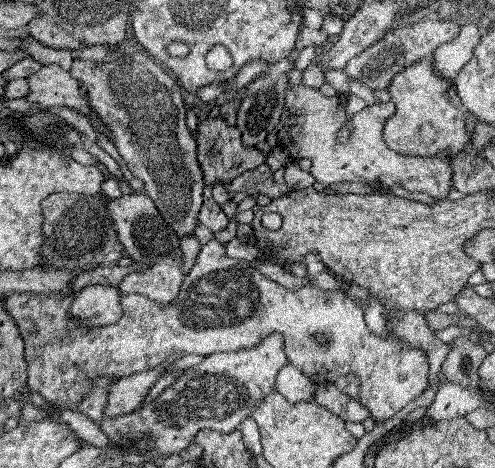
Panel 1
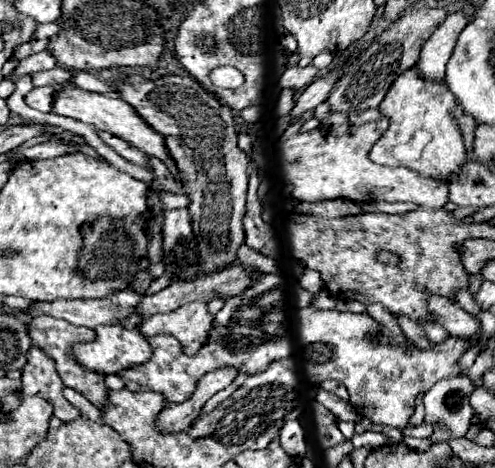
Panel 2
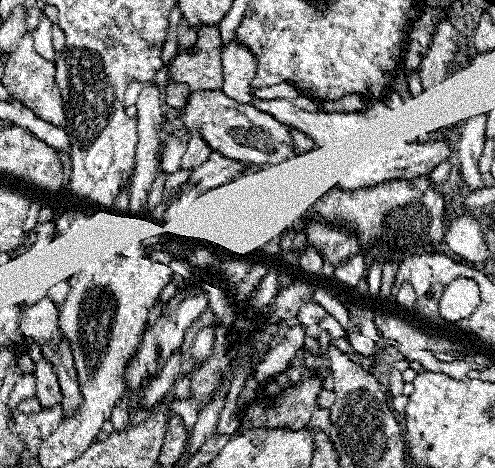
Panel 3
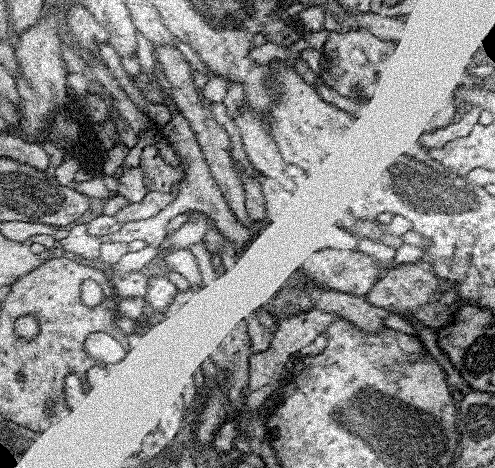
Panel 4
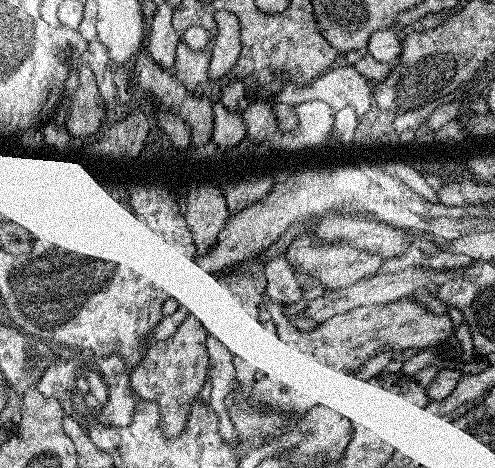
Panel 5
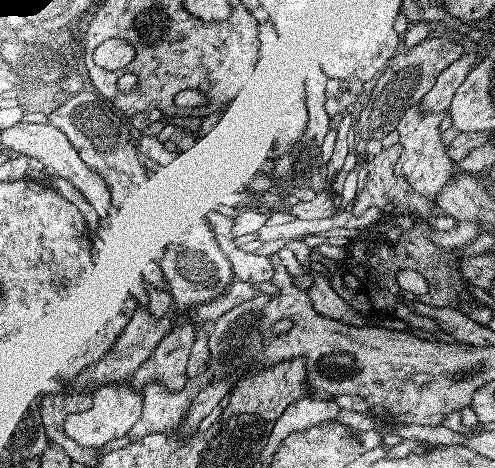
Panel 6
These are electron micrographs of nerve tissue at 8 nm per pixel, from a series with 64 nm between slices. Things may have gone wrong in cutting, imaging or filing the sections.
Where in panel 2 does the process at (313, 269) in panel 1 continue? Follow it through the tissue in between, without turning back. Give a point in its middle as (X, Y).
(312, 281)

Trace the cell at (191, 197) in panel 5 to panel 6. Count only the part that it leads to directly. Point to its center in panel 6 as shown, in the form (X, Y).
(45, 142)

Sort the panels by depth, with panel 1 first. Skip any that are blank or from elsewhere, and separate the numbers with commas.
1, 2, 6, 3, 4, 5

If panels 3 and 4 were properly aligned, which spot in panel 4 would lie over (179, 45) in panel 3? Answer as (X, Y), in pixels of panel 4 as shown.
(434, 293)

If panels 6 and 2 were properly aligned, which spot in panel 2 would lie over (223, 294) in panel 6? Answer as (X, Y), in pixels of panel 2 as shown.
(239, 278)

